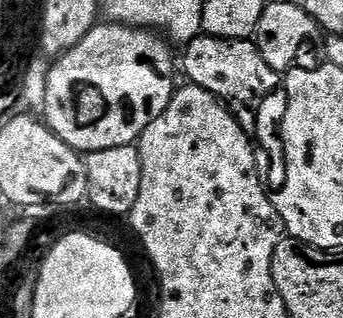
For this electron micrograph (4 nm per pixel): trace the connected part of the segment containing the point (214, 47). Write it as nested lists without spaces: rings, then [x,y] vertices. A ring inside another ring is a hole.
[[[200,34],[190,40],[182,52],[182,75],[184,72],[186,79],[201,86],[201,90],[209,90],[209,94],[213,94],[236,114],[242,113],[242,108],[251,108],[258,100],[265,99],[278,84],[280,87],[280,73],[275,72],[265,58],[261,58],[261,50],[257,50],[254,39],[226,40]]]

